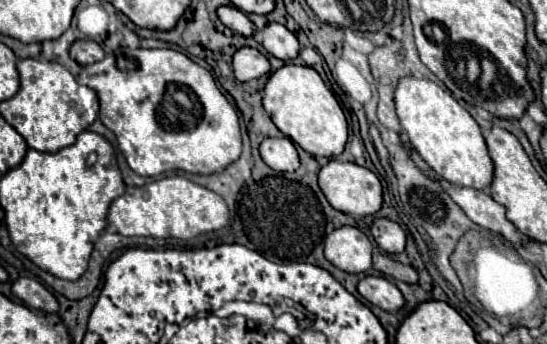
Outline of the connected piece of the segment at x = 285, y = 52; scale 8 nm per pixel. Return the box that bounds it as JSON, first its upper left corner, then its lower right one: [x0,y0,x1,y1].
[259,22,299,62]

